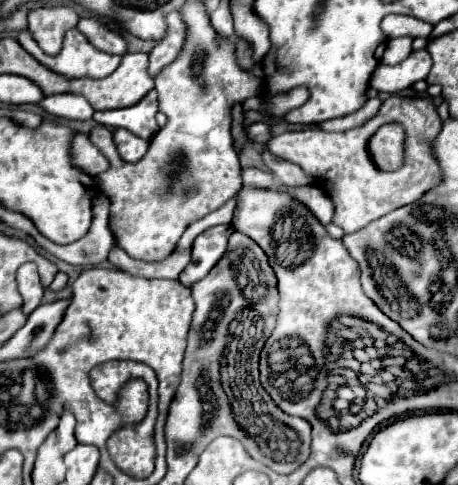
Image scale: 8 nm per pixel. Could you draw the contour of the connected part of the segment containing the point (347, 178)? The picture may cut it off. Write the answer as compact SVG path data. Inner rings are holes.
M391 96L383 102L377 116L365 122L361 128L347 132L323 132L313 126L299 132L285 132L269 140L269 152L281 160L297 164L303 172L307 172L307 176L313 176L315 180L329 180L329 198L335 206L333 224L341 226L345 232L357 232L391 210L415 202L427 190L437 186L439 166L429 152L429 142L437 136L439 130L441 118L431 98ZM390 122L399 122L405 130L405 162L399 170L384 172L377 168L371 158L369 138L380 126Z

